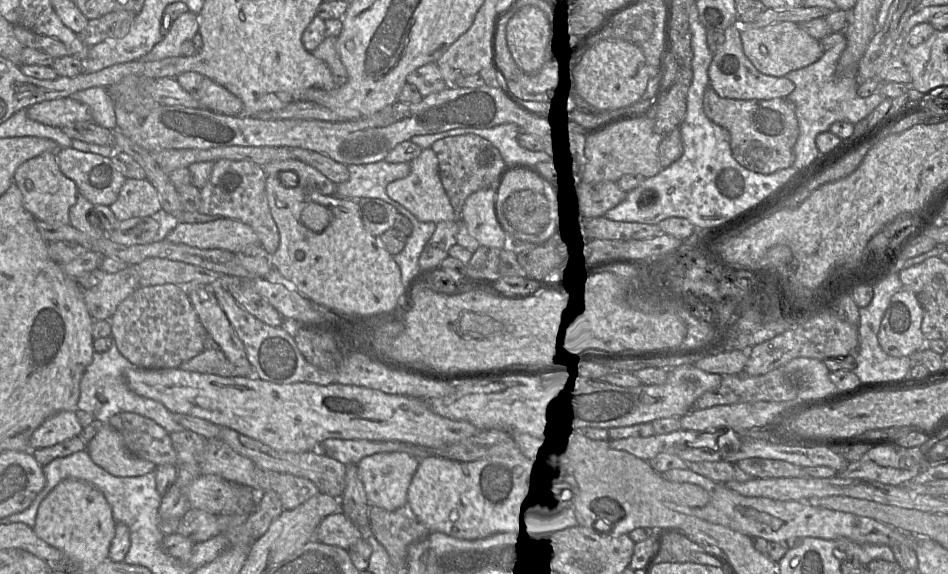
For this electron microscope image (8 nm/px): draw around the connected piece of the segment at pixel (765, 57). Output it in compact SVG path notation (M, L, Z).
M782 21L768 26L744 27L741 32L743 51L755 68L769 76L784 77L791 71L818 61L823 49L820 42L807 34L797 23Z

